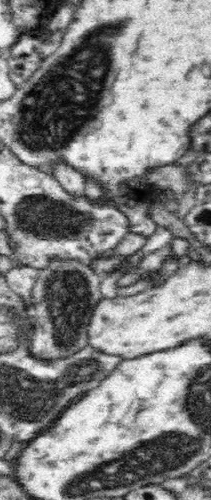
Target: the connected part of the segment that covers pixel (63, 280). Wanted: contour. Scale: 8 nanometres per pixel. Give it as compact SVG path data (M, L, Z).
M75 260L55 261L51 262L49 268L39 269L39 278L35 282L35 288L33 288L33 302L25 310L34 328L28 342L28 351L31 356L43 362L64 360L89 345L88 328L91 312L94 306L102 300L99 289L101 281L102 276L95 273L89 265Z

